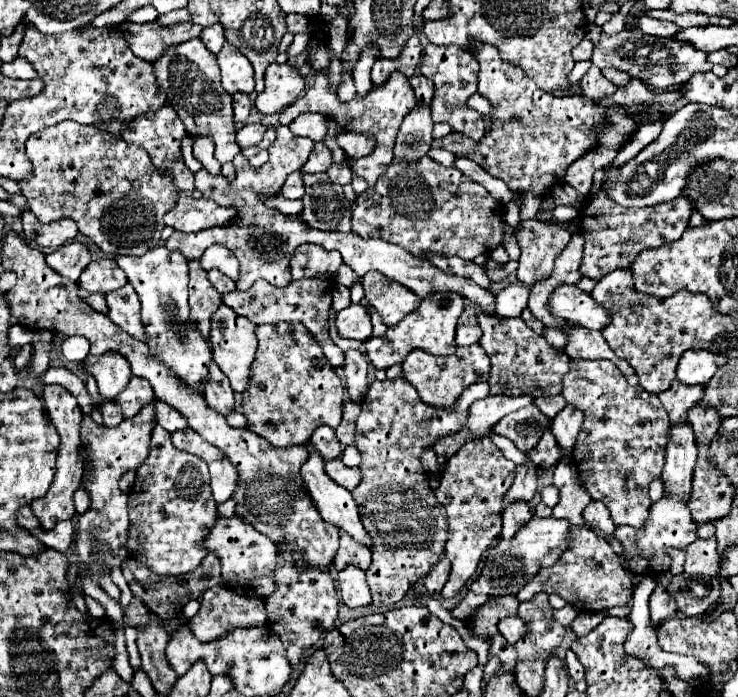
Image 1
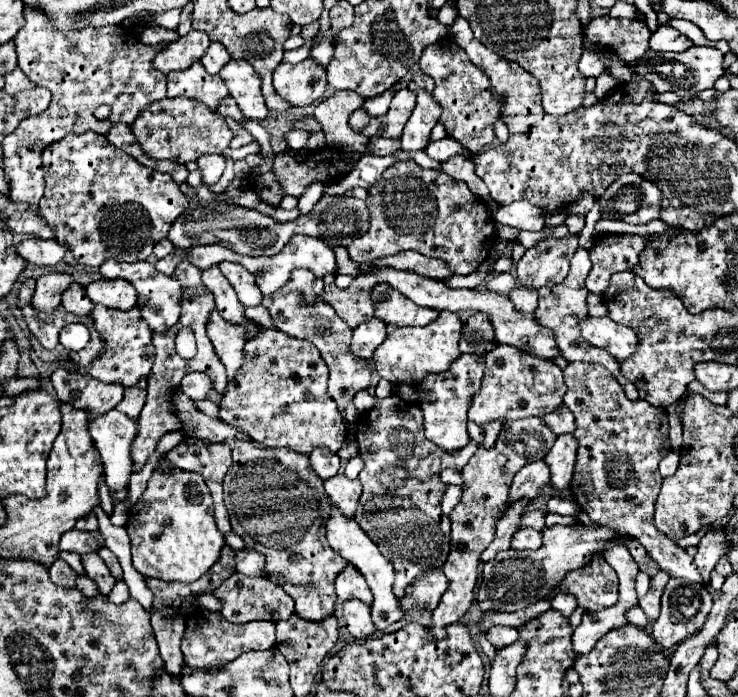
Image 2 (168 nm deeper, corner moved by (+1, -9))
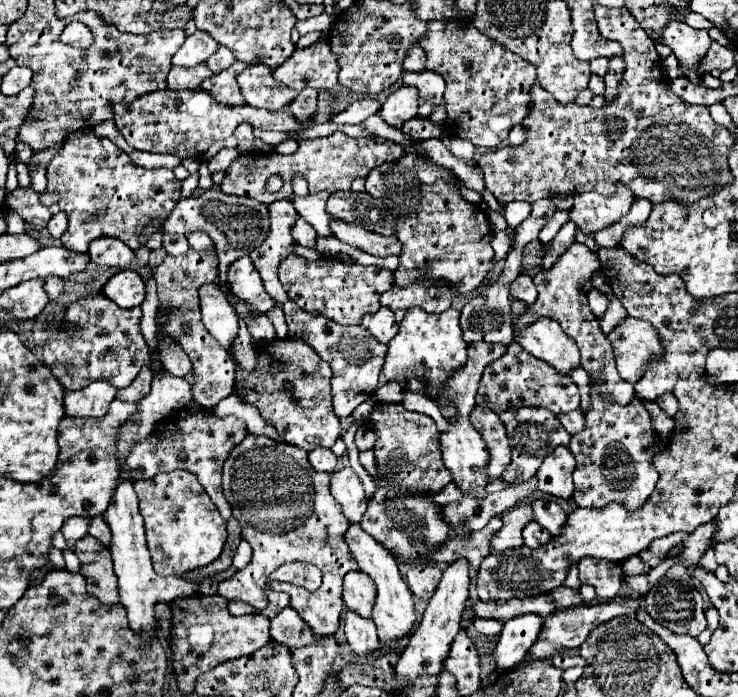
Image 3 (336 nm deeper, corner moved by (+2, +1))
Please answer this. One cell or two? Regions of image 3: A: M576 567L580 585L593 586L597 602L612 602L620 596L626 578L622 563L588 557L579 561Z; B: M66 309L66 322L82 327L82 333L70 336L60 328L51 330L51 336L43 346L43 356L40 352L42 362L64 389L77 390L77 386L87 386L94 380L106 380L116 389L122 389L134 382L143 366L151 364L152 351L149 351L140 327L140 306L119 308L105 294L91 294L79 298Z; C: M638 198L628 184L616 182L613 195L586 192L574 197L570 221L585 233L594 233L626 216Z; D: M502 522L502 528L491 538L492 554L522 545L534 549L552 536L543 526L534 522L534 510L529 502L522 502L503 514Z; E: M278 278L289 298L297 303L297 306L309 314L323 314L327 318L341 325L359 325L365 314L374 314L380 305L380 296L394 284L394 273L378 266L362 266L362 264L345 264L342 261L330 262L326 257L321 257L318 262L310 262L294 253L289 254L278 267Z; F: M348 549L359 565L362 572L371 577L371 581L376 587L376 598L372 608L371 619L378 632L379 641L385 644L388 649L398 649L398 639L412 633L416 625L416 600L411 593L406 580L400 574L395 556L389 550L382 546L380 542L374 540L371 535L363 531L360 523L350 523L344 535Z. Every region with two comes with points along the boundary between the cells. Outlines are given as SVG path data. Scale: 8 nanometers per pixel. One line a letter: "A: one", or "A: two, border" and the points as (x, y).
A: one
B: one
C: one
D: two, border (533, 521), (530, 521), (521, 531), (524, 544)
E: one
F: one

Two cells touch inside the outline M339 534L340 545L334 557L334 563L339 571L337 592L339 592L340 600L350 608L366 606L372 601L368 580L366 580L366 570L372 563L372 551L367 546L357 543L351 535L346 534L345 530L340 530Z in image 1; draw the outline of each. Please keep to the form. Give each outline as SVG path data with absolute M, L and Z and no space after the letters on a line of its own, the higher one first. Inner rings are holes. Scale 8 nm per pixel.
M345 530L339 531L340 545L334 557L335 567L338 571L344 570L346 566L357 566L366 572L372 563L372 551L367 546L361 546Z
M346 566L337 575L340 600L350 608L362 607L372 601L366 572L357 566Z

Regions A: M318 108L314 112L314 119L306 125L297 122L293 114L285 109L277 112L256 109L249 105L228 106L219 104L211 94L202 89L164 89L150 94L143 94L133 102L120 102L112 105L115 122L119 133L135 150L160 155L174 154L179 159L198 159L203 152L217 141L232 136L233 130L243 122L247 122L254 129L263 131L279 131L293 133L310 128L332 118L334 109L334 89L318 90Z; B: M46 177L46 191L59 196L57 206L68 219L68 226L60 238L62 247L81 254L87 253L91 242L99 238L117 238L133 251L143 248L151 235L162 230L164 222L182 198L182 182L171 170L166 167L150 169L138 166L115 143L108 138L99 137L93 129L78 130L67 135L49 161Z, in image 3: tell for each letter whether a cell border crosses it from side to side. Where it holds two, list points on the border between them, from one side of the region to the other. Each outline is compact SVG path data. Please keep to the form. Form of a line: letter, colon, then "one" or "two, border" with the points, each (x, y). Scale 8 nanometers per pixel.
A: one
B: one

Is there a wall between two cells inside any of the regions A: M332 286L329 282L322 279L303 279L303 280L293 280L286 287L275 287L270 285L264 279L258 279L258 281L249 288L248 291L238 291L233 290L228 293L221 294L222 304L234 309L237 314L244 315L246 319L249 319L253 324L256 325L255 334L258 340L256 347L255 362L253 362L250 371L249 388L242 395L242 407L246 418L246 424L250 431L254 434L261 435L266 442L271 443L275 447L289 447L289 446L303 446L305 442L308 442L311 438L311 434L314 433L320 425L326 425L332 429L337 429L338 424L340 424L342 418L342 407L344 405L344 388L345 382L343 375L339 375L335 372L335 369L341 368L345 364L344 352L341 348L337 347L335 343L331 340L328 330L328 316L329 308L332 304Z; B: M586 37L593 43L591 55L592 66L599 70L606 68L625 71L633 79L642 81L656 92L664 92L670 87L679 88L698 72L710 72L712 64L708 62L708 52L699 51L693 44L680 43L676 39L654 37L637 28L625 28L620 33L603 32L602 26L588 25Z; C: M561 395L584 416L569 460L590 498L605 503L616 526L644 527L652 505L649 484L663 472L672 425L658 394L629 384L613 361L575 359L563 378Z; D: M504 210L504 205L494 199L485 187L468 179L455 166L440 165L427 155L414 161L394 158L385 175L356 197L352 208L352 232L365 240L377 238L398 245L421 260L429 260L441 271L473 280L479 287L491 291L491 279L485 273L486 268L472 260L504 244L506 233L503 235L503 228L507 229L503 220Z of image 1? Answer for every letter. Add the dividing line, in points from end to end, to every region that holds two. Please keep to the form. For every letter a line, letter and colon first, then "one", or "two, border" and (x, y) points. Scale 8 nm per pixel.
A: two, border (256, 325), (279, 322), (281, 320), (300, 322), (316, 340), (326, 360), (334, 370)
B: one
C: one
D: two, border (428, 259), (432, 253), (455, 255), (471, 261)

